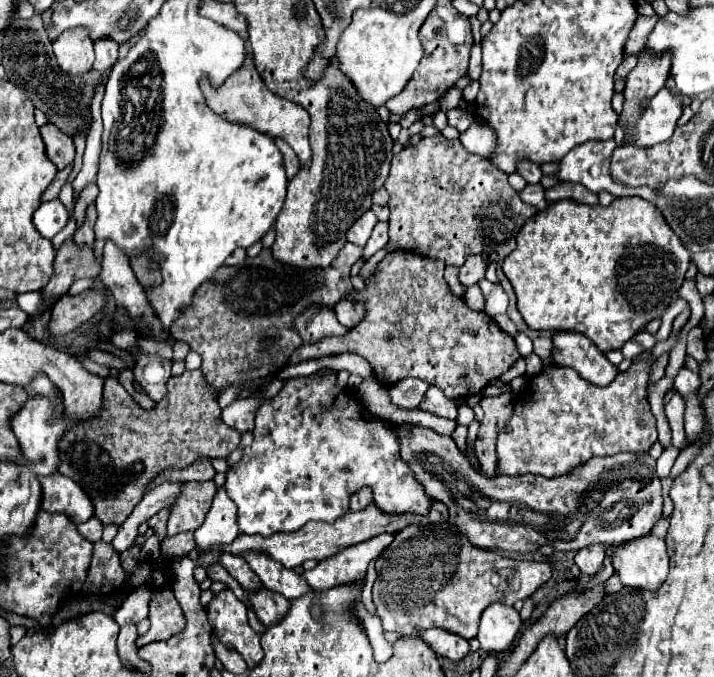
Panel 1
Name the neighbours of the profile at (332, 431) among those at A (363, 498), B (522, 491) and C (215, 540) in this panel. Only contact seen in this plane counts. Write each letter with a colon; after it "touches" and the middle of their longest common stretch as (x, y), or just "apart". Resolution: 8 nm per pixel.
A: touches (359, 490)
B: touches (411, 468)
C: touches (235, 505)

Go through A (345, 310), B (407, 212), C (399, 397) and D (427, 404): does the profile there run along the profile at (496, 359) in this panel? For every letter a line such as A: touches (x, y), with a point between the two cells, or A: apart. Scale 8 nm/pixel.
A: touches (364, 313)
B: touches (421, 254)
C: touches (411, 377)
D: touches (443, 392)

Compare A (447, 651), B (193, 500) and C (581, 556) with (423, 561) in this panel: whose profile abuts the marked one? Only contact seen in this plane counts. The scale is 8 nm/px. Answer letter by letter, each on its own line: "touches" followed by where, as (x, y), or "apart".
A: touches (447, 631)
B: apart
C: apart

